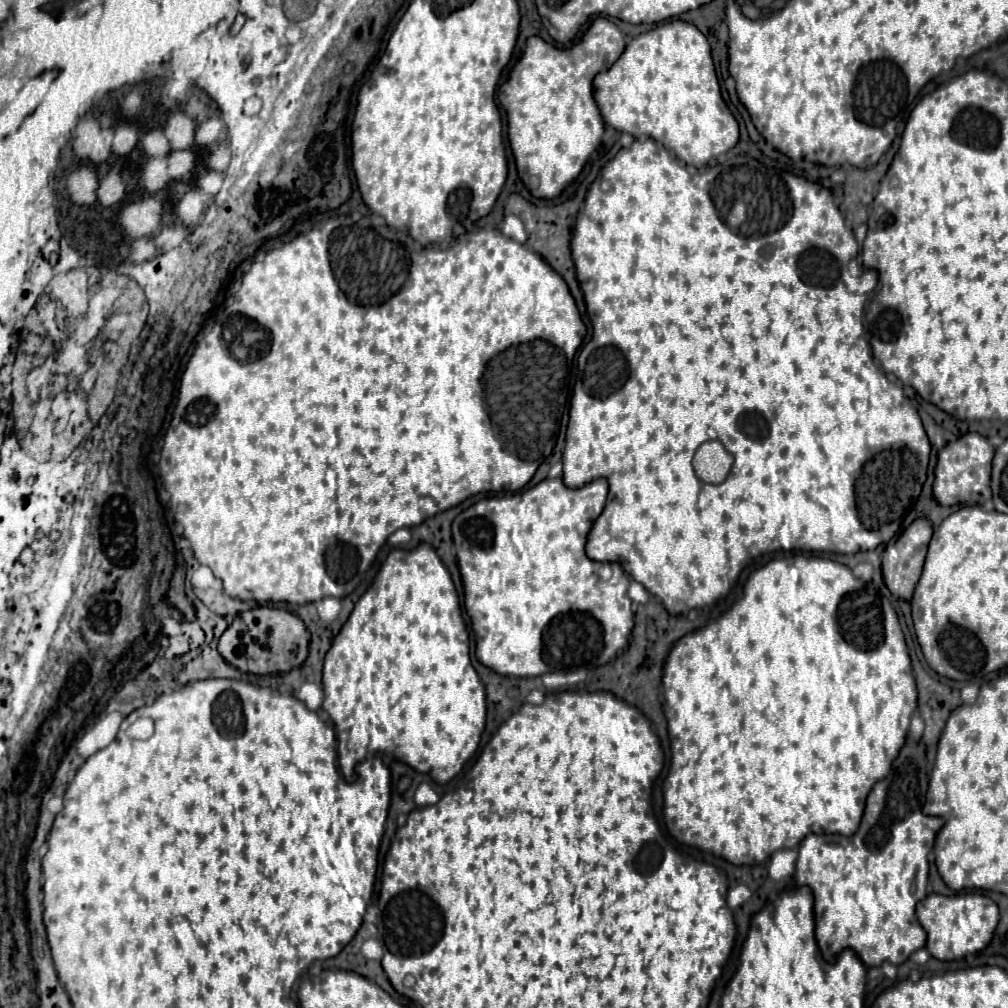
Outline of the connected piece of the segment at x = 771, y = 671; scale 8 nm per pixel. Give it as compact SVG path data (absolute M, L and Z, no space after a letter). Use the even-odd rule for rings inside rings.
M794 553L782 560L770 560L766 566L754 570L742 594L744 596L718 622L710 622L706 628L680 638L668 654L662 686L672 762L664 780L664 818L670 836L678 842L712 852L736 866L754 866L766 862L778 850L796 848L810 832L856 834L866 796L880 778L888 776L900 746L906 742L910 718L918 708L918 690L904 634L892 604L870 596L866 584L860 582L850 568L823 557Z

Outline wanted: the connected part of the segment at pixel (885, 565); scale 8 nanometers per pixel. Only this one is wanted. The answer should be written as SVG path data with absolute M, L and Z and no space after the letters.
M924 518L912 522L894 544L888 544L882 556L882 574L888 590L910 602L916 582L920 580L928 542L932 538L932 524Z

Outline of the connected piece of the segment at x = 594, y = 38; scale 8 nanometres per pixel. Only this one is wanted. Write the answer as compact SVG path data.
M596 18L584 38L570 50L558 50L542 38L528 38L522 58L500 88L500 102L508 116L508 140L516 160L518 176L532 196L558 198L570 186L592 152L602 146L604 120L592 94L596 74L608 70L624 52L626 40L618 26Z

